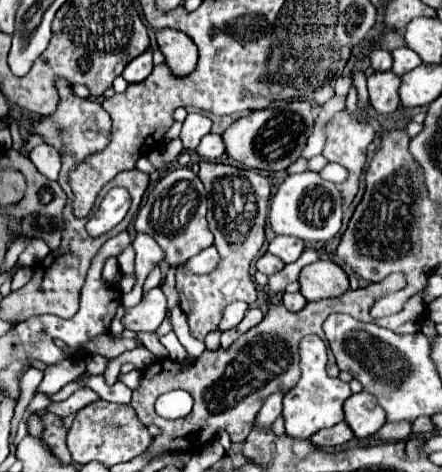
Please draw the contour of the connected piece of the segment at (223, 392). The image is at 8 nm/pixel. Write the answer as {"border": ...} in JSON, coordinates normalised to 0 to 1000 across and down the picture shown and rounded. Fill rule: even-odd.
{"border":[[[885,581],[876,585],[862,602],[839,602],[812,614],[790,614],[767,631],[744,631],[726,640],[695,640],[695,648],[676,661],[654,661],[640,644],[613,648],[604,669],[581,695],[568,695],[559,708],[550,708],[518,742],[464,742],[446,763],[437,767],[396,767],[382,758],[351,763],[324,784],[324,797],[314,805],[314,818],[301,831],[296,860],[305,864],[314,890],[324,898],[351,898],[364,907],[364,919],[346,928],[333,962],[360,966],[360,962],[382,962],[400,958],[410,945],[391,945],[400,928],[419,928],[419,919],[446,919],[464,911],[468,928],[491,924],[500,911],[509,911],[523,928],[523,936],[550,936],[563,919],[563,907],[572,898],[572,886],[581,869],[590,869],[600,843],[618,831],[631,826],[658,826],[672,805],[676,805],[676,754],[672,754],[672,729],[686,712],[695,708],[717,708],[731,712],[731,682],[744,665],[753,661],[781,661],[817,682],[853,682],[857,691],[871,691],[880,699],[898,699],[898,691],[916,686],[930,674],[948,674],[962,665],[962,640],[957,623],[943,619],[930,627],[907,661],[871,669],[871,674],[839,674],[835,657],[857,636],[871,627],[871,610],[912,610],[916,606],[916,585],[912,581]],[[382,826],[423,826],[441,856],[432,877],[400,886],[400,890],[373,890],[351,877],[351,847],[382,831]]]}

